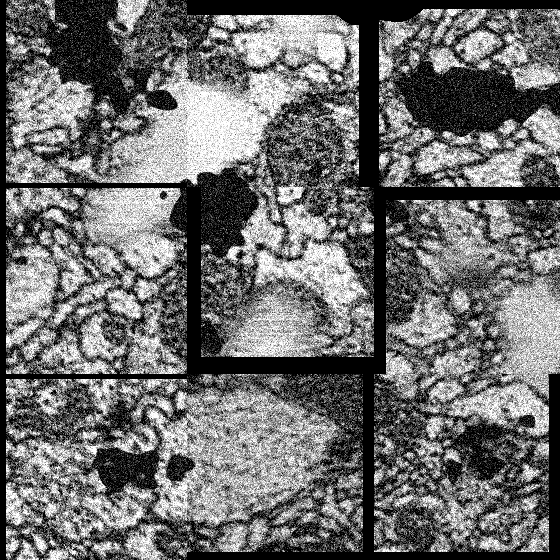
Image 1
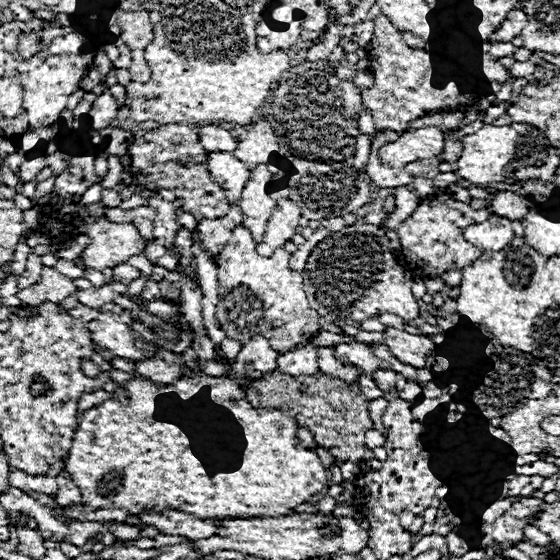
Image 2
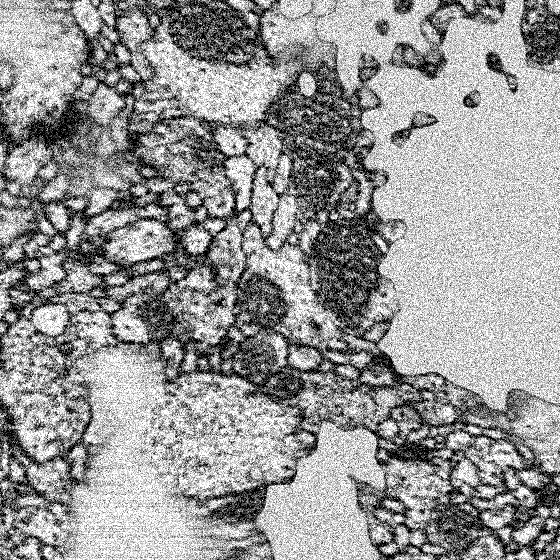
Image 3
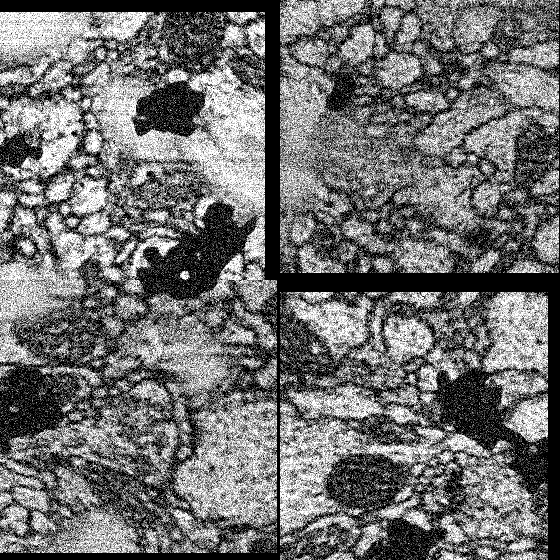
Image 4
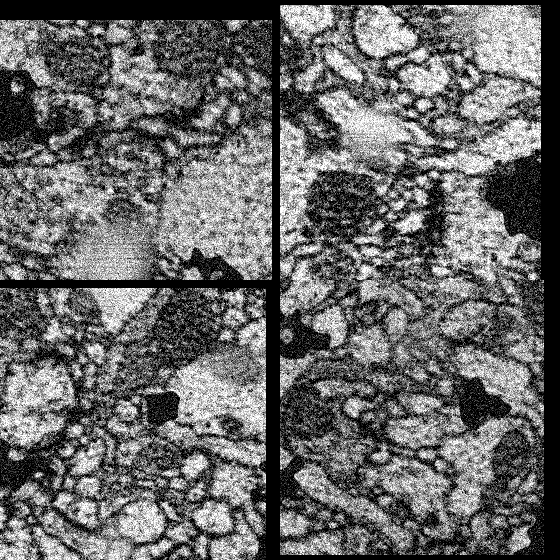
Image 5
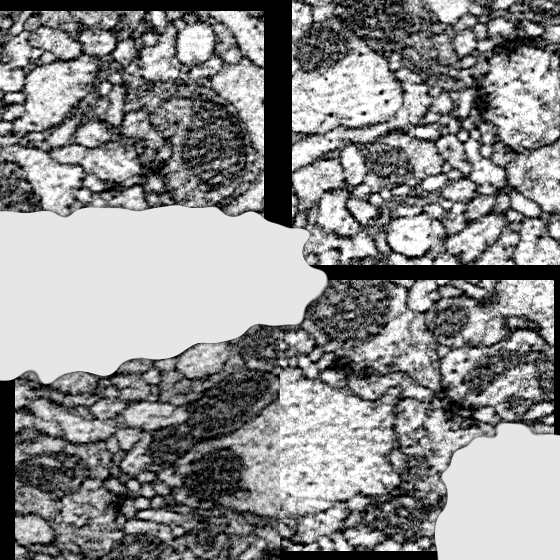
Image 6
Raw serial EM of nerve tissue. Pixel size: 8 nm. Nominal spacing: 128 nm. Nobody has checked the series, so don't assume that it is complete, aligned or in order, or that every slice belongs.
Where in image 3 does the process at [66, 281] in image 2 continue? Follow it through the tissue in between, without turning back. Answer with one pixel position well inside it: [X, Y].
[81, 281]

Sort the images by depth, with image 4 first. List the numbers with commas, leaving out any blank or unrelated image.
4, 5, 6, 1, 3, 2

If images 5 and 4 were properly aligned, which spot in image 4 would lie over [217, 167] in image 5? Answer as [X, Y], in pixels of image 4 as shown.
[221, 411]

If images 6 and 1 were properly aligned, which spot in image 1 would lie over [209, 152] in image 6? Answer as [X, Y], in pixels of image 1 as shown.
[310, 154]

